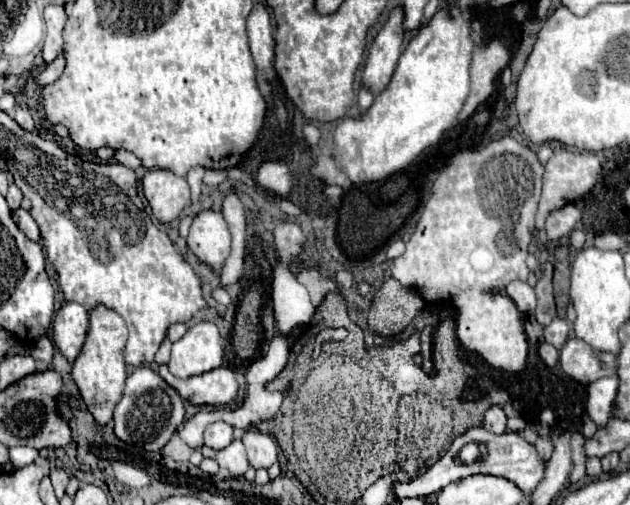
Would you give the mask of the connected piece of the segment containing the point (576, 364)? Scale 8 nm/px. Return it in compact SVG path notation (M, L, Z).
M576 337L568 339L566 345L560 349L560 365L566 375L580 383L592 383L614 373L614 357L608 357L606 365L600 365L590 347Z

